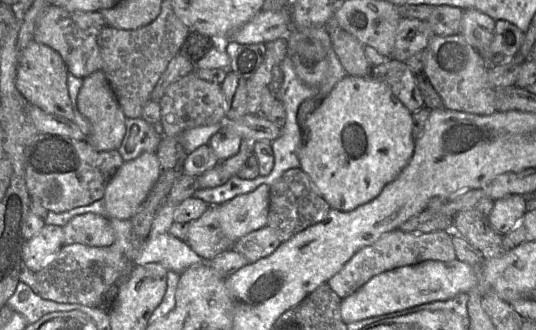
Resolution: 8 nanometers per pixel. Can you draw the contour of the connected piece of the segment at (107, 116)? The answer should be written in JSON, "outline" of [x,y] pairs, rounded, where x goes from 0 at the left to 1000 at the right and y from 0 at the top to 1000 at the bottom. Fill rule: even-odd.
{"outline":[[[188,212],[157,236],[144,291],[144,324],[170,379],[170,400],[160,427],[183,458],[220,455],[235,400],[235,355]]]}

